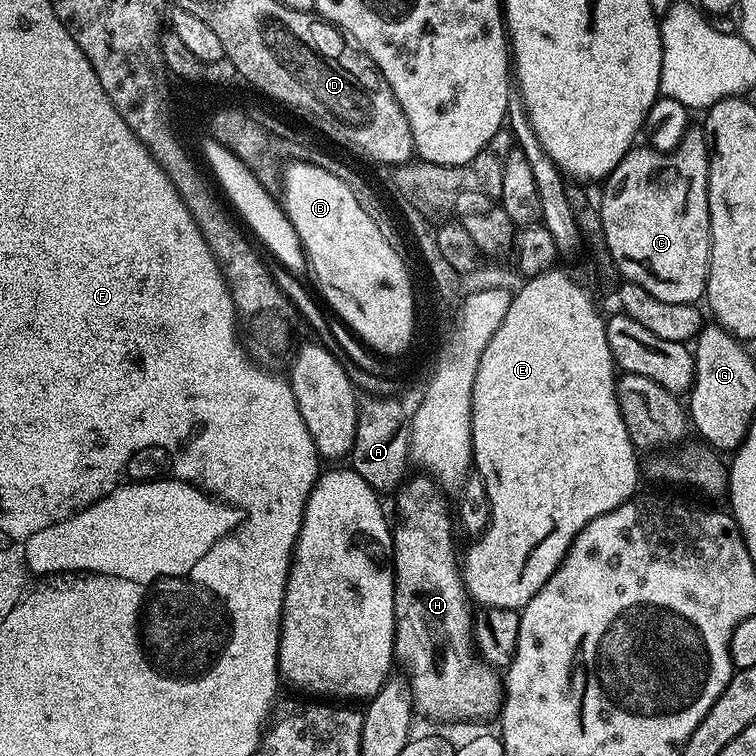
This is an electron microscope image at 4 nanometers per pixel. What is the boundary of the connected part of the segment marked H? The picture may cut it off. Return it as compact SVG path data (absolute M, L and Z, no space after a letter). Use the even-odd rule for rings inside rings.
M409 475L394 492L396 520L394 516L391 525L396 578L394 652L408 667L412 702L419 715L421 712L424 716L454 716L458 720L495 717L504 703L504 685L501 673L474 653L471 639L474 620L468 617L469 601L456 544L452 541L454 512L451 507L448 509L445 489L432 476L421 475Z

